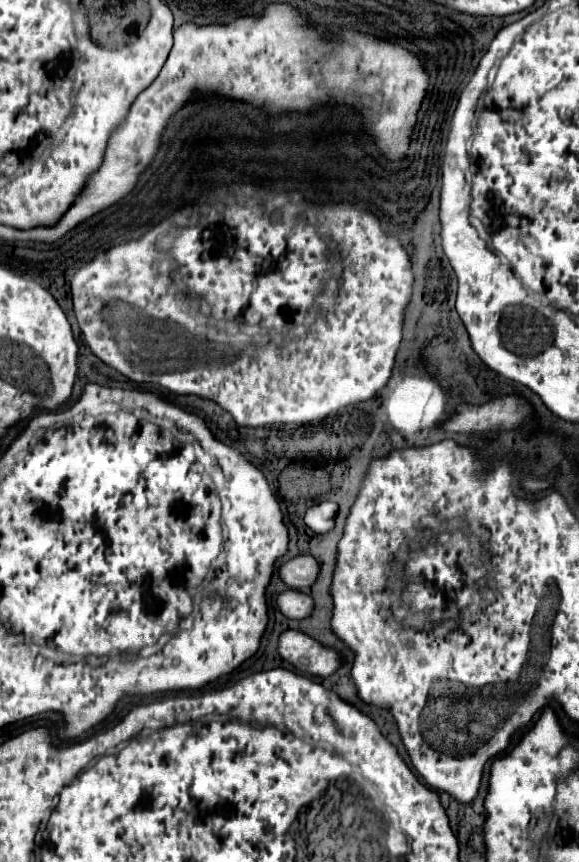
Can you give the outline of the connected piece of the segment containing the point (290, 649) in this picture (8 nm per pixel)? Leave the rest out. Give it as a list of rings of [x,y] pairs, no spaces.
[[[285,630],[279,636],[279,654],[297,670],[321,678],[327,678],[341,668],[341,656],[333,648],[325,648],[299,630]]]

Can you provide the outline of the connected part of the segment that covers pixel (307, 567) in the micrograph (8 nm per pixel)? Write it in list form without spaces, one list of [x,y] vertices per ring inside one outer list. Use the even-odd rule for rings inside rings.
[[[297,556],[285,562],[279,574],[281,574],[281,580],[293,590],[309,588],[319,576],[319,562],[313,556]]]

